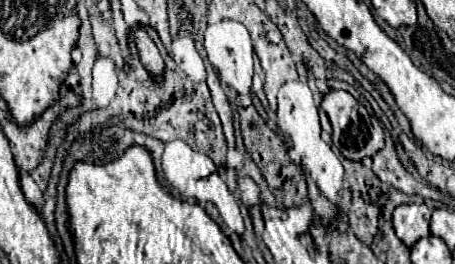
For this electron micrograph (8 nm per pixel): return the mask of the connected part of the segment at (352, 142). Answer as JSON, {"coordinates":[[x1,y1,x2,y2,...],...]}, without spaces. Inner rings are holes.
{"coordinates":[[329,91,321,103,333,127,333,145,339,153,349,161,361,161,365,157,373,157,385,147,385,133,379,121,367,113,367,109,347,91]]}

